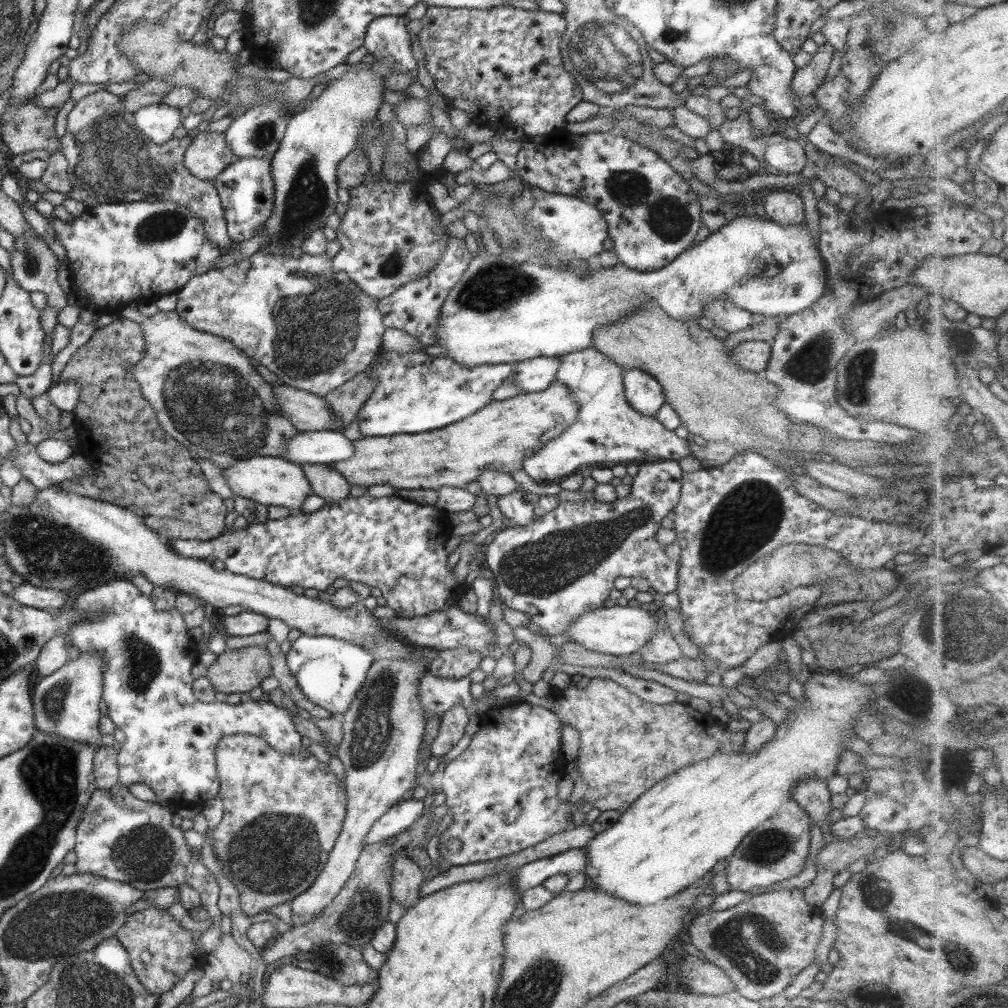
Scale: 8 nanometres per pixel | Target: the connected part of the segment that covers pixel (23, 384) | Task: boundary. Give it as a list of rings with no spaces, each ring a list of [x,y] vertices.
[[[44,334],[43,351],[37,369],[29,376],[19,376],[14,381],[15,386],[19,387],[20,394],[27,399],[44,394],[51,386],[51,342],[52,336]]]

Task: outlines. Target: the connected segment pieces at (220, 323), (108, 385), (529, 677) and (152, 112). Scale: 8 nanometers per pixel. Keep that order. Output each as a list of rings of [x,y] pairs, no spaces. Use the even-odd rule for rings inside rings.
[[[258,249],[248,257],[222,269],[211,268],[192,276],[175,292],[175,312],[198,332],[227,340],[247,358],[256,360],[281,380],[283,385],[303,390],[321,399],[353,376],[363,373],[381,353],[385,326],[377,308],[378,299],[367,296],[345,272],[335,272],[324,254],[311,256],[271,256]]]
[[[124,317],[114,318],[111,324],[96,328],[91,337],[61,370],[57,383],[75,381],[78,387],[78,400],[72,424],[79,434],[78,446],[87,460],[95,464],[88,476],[75,476],[59,482],[63,492],[114,504],[119,508],[134,512],[139,520],[162,539],[211,540],[221,536],[225,529],[227,510],[223,499],[207,487],[200,467],[193,460],[194,456],[176,440],[173,440],[157,422],[154,411],[143,399],[139,383],[134,381],[130,369],[144,358],[144,339],[140,326]]]
[[[517,626],[512,630],[514,640],[531,649],[530,662],[521,671],[521,678],[533,684],[541,678],[541,674],[548,666],[557,666],[559,662],[556,655],[559,652],[559,646],[550,645],[546,636],[533,633],[526,627]]]
[[[160,102],[155,105],[139,107],[133,113],[134,126],[153,144],[173,141],[173,131],[181,126],[183,117],[179,109]]]

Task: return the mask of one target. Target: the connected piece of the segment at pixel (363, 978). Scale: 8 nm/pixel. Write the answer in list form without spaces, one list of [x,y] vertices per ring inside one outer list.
[[[325,944],[307,953],[307,962],[315,965],[317,974],[341,984],[369,984],[376,980],[377,971],[363,961],[360,950],[347,944]]]

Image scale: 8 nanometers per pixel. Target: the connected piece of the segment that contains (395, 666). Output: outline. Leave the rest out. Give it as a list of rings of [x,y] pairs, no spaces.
[[[425,659],[373,661],[347,711],[341,714],[343,738],[336,746],[335,754],[344,767],[345,819],[321,873],[310,888],[291,899],[290,927],[315,919],[321,909],[331,903],[354,870],[371,826],[415,786],[415,768],[425,726],[417,699],[417,682],[426,671]]]

